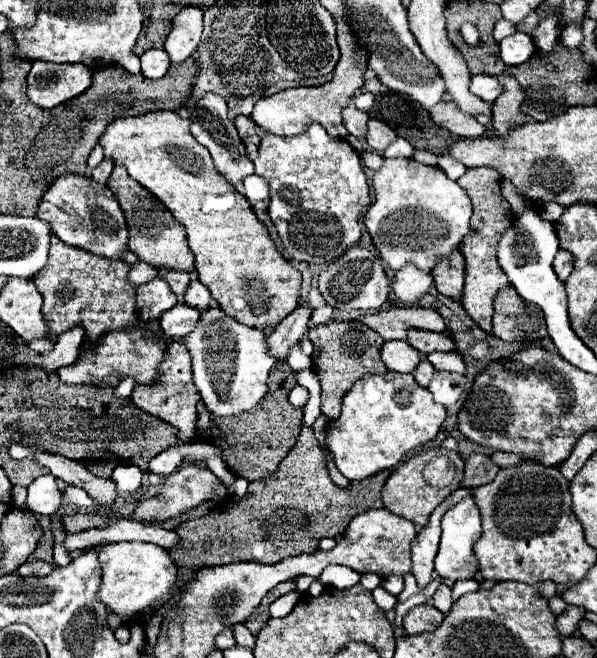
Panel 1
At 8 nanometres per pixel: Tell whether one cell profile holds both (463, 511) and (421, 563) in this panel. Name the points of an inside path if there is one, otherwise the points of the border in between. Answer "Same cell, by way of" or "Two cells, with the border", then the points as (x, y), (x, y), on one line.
Two cells, with the border (435, 572), (435, 559), (441, 540), (442, 518), (460, 500), (473, 495)

